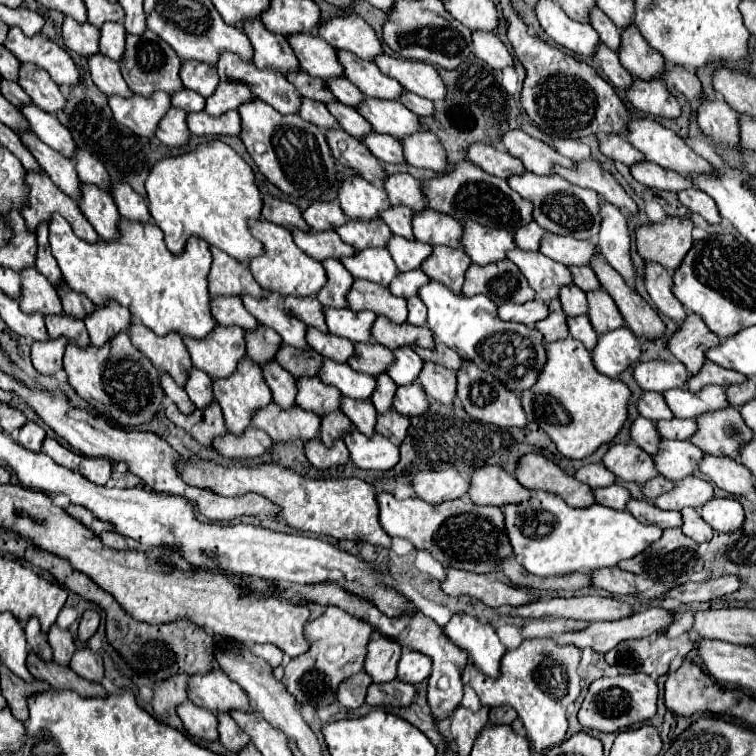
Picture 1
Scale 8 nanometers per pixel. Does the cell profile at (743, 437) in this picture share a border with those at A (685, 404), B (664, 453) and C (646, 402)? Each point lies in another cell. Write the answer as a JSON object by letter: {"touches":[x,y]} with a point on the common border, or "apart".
{"A":{"touches":[711,410]},"B":{"touches":[697,446]},"C":"apart"}

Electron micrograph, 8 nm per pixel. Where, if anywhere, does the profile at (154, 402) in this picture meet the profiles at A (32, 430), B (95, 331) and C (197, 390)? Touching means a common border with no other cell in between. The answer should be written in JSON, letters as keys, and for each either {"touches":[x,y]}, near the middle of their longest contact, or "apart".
{"A":"apart","B":{"touches":[109,339]},"C":"apart"}

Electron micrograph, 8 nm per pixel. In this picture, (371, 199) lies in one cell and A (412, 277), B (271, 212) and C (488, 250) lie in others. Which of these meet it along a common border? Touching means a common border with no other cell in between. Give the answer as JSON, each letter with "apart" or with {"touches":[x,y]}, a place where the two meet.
{"A":"apart","B":"apart","C":"apart"}

